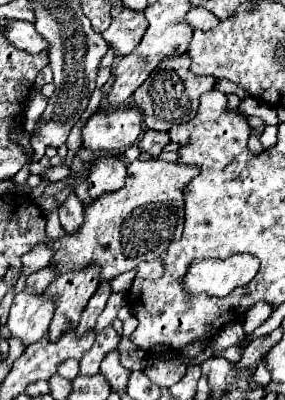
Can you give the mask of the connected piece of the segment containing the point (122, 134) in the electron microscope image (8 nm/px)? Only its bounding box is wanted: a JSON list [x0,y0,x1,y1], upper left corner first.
[82,106,142,152]

